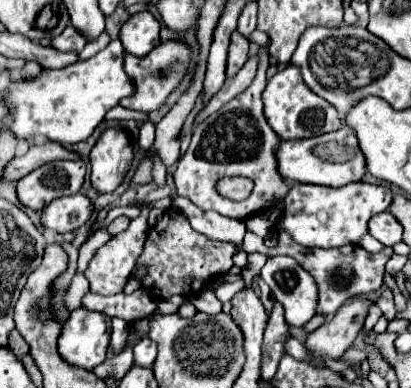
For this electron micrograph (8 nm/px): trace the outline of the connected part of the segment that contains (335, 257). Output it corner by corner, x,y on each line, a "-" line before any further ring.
247,231
245,239
243,239
243,247
247,253
263,253
267,257
271,255
289,255
293,257
297,263
301,263
301,267
315,279
317,289
319,289
319,305
317,305
317,313
325,315
327,319
331,319
337,309
351,297
357,295
367,295
371,291
377,291
383,285
383,275
385,275
385,263
391,259
393,249
391,247
383,247
379,253
369,253
365,251
361,245
343,245
337,249
317,249
317,251
305,251
305,247
297,247
297,243
293,243
289,239
289,235
279,235
279,241
275,247
267,247
263,243
261,237
257,237
255,233

